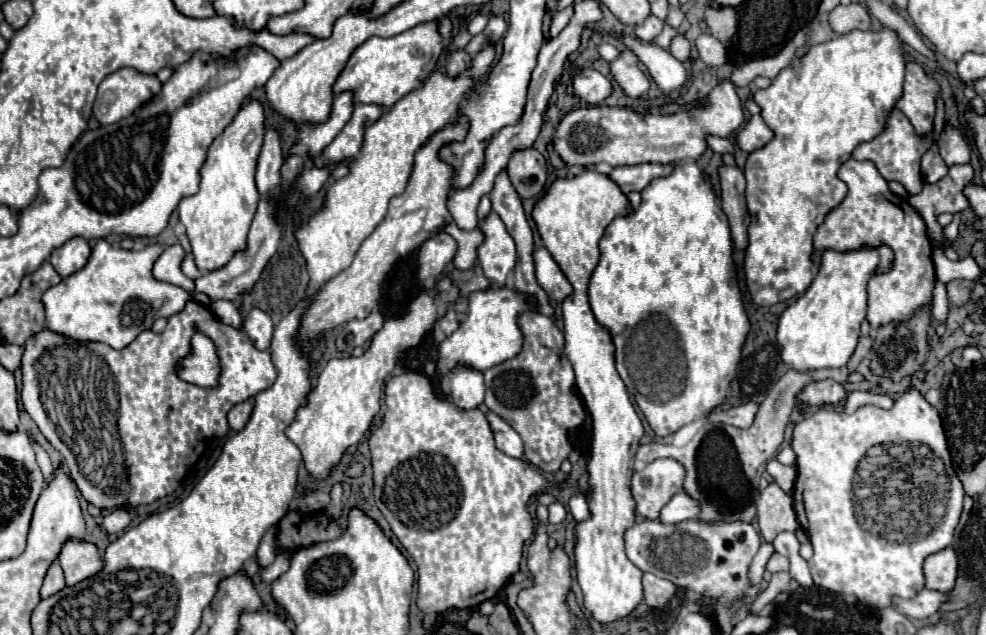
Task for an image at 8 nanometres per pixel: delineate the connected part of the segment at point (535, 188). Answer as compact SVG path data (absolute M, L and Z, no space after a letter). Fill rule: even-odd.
M520 150L508 162L508 178L520 198L538 198L548 180L548 166L544 156L534 150Z

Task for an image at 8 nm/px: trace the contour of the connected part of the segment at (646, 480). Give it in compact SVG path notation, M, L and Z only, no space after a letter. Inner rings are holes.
M662 458L638 468L630 480L636 514L656 520L662 506L682 490L684 468L670 458Z

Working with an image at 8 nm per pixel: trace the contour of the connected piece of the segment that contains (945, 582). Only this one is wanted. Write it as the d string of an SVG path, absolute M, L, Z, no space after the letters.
M944 548L924 560L924 578L928 590L950 592L952 584L956 582L956 568L958 560L952 548Z

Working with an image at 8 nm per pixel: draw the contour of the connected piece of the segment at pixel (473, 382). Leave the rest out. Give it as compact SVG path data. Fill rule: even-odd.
M456 368L448 374L450 382L450 394L460 410L474 410L484 402L484 378L482 372L476 372L472 368Z

